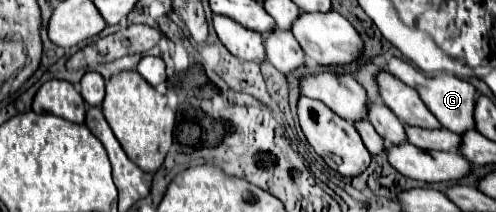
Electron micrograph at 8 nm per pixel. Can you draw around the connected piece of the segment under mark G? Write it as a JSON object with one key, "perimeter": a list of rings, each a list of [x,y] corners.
{"perimeter":[[[393,56],[389,60],[389,72],[399,78],[403,84],[415,88],[423,100],[423,104],[429,108],[429,112],[433,116],[439,118],[441,126],[455,132],[455,134],[463,134],[465,130],[469,128],[475,128],[473,126],[473,106],[475,106],[475,96],[477,96],[477,90],[467,82],[467,80],[461,80],[457,76],[451,76],[451,74],[437,74],[437,76],[425,76],[425,74],[419,74],[419,70],[415,70],[409,62],[405,62],[403,58],[397,58]]]}

